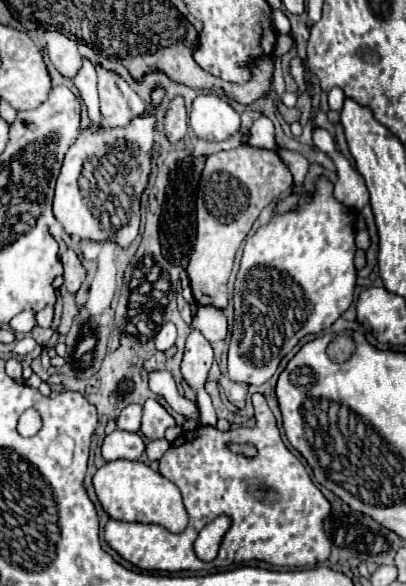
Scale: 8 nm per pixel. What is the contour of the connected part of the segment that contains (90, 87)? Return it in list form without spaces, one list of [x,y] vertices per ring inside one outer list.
[[[83,58],[83,66],[79,68],[79,74],[75,74],[73,82],[79,88],[83,104],[87,106],[89,120],[95,126],[99,126],[101,124],[101,112],[99,112],[99,98],[97,98],[97,72],[95,72],[95,66],[91,64],[91,60]]]

